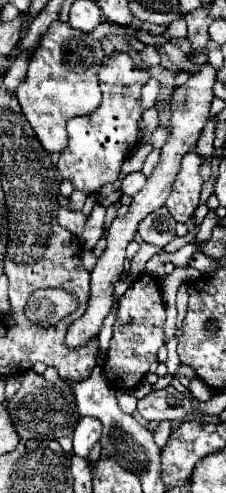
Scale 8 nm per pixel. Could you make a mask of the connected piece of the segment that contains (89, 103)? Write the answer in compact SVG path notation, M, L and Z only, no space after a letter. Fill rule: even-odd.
M54 22L42 36L28 66L26 80L16 88L16 98L26 120L50 154L62 152L68 144L66 122L72 116L86 116L96 110L102 100L98 84L98 68L104 62L104 50L90 34L74 30L66 22Z

